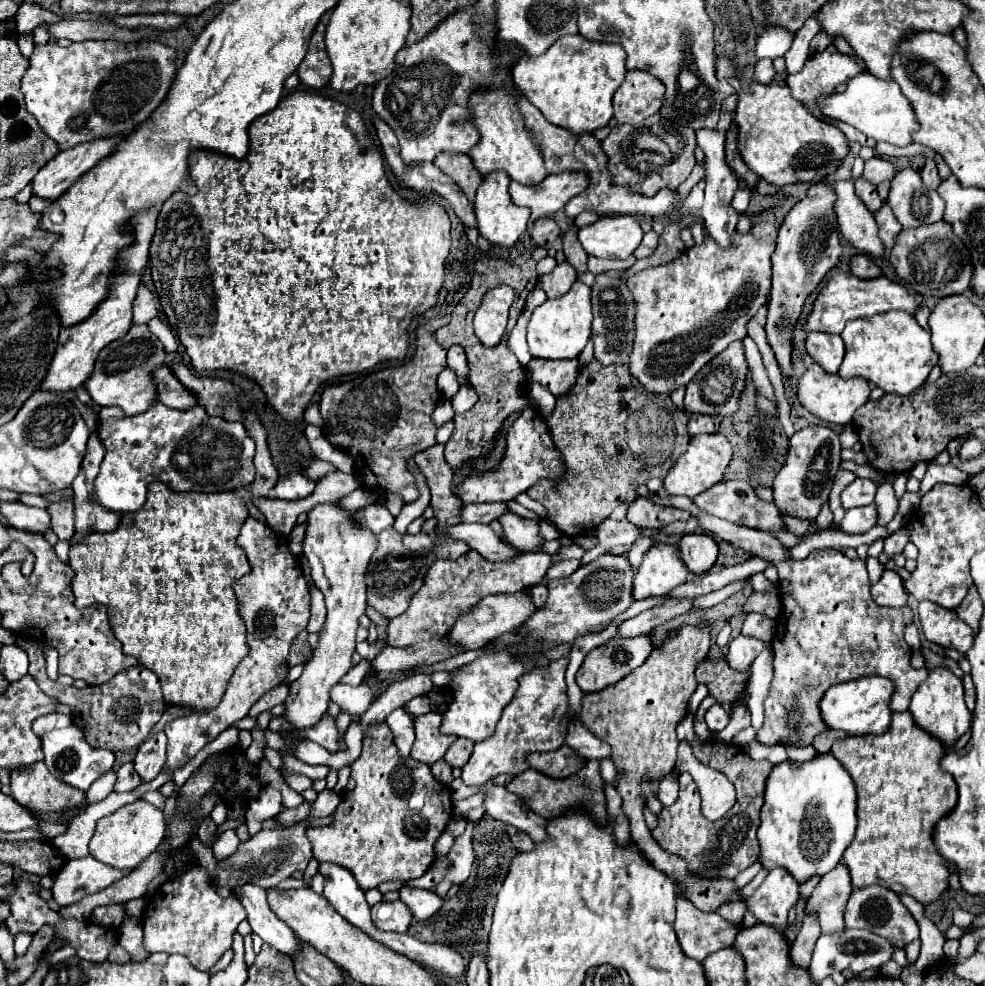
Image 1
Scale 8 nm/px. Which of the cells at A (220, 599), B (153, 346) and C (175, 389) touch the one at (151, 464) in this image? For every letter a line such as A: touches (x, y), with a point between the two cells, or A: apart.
A: touches (174, 491)
B: touches (124, 412)
C: touches (175, 408)

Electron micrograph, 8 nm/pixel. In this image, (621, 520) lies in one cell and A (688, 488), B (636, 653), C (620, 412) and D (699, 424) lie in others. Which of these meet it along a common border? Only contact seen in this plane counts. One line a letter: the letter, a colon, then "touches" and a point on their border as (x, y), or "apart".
A: apart
B: apart
C: touches (613, 511)
D: apart

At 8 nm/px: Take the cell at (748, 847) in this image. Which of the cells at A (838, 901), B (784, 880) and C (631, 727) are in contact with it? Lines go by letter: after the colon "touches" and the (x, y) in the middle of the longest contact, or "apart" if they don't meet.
A: apart
B: apart
C: touches (687, 860)

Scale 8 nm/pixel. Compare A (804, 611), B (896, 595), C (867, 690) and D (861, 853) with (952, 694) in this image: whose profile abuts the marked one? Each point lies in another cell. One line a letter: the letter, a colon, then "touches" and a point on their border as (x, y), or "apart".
A: touches (916, 690)
B: apart
C: apart
D: touches (925, 731)

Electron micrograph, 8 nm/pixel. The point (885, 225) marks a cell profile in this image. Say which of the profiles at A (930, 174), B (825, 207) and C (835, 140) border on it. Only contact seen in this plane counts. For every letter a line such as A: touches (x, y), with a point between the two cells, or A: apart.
A: apart
B: apart
C: apart

